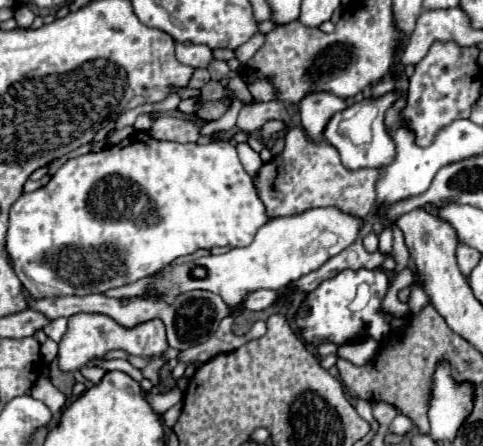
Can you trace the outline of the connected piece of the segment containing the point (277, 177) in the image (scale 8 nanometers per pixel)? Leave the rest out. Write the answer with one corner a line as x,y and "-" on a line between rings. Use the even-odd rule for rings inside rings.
291,126
285,134
285,150
259,168
253,184
269,218
299,214
319,206
337,206
343,212
365,218
373,212
377,196
375,184
379,176
377,168
345,168
337,150
329,142
313,142
301,128

